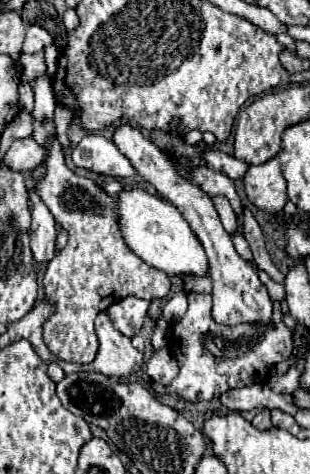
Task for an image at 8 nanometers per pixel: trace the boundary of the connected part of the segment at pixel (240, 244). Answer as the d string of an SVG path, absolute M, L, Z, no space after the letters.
M233 235L233 243L235 243L235 249L237 249L237 253L243 257L243 259L247 259L247 261L253 261L253 257L251 257L251 249L249 249L249 245L247 245L247 241L243 239L243 235Z

